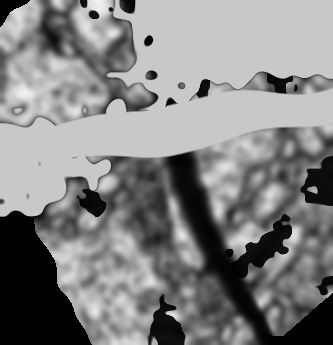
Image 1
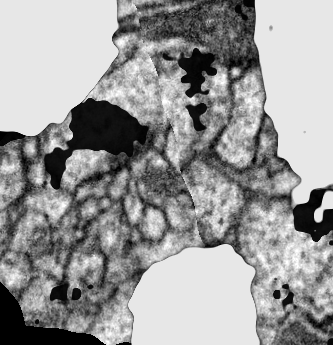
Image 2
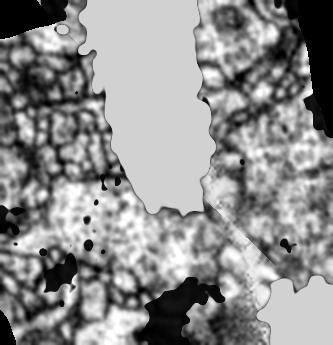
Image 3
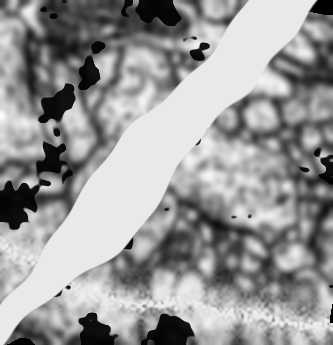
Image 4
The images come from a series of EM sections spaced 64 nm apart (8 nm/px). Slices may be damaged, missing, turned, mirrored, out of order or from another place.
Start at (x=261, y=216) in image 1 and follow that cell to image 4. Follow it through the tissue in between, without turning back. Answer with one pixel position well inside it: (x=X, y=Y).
(x=261, y=118)

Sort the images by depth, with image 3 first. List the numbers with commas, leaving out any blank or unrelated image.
3, 4, 2, 1

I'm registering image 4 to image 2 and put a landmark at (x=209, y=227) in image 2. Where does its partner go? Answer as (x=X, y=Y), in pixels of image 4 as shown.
(x=150, y=253)

